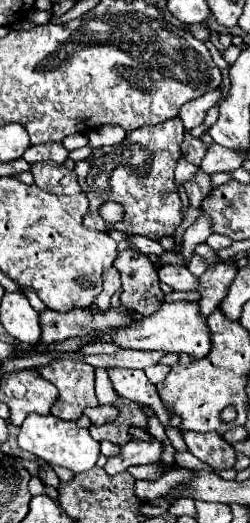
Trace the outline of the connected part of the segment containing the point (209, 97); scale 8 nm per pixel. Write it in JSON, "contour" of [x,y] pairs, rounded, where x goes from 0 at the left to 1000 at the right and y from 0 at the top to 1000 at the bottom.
{"contour":[[[864,168],[864,172],[848,172],[840,180],[808,180],[800,187],[744,195],[744,199],[720,207],[720,218],[712,218],[712,222],[728,226],[744,249],[760,249],[760,245],[776,245],[776,241],[800,241],[800,237],[816,233],[816,226],[824,226],[824,214],[832,214],[848,203],[864,203],[880,191],[888,191],[888,168]]]}

